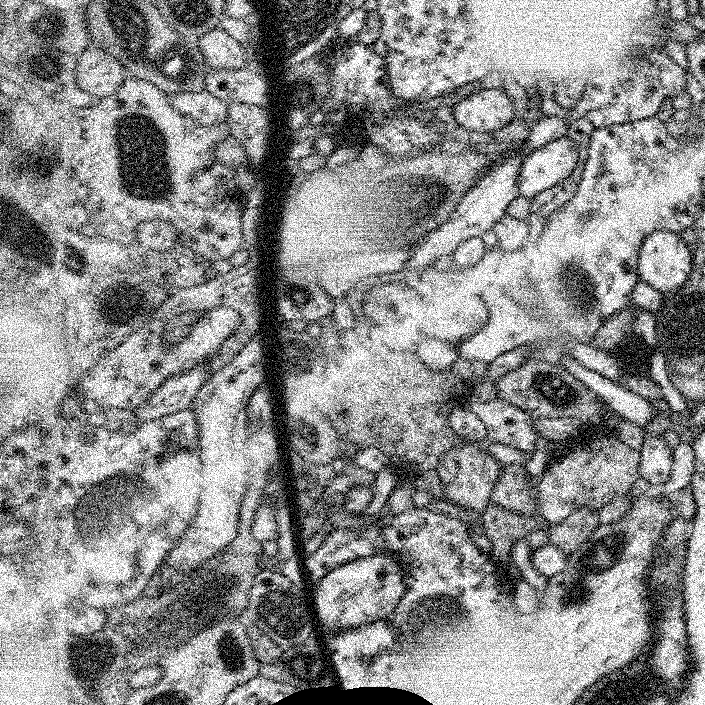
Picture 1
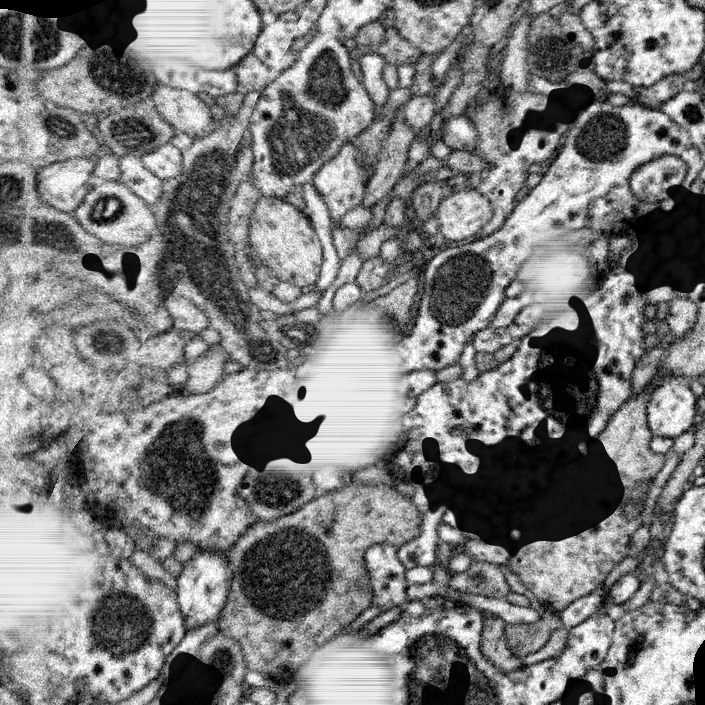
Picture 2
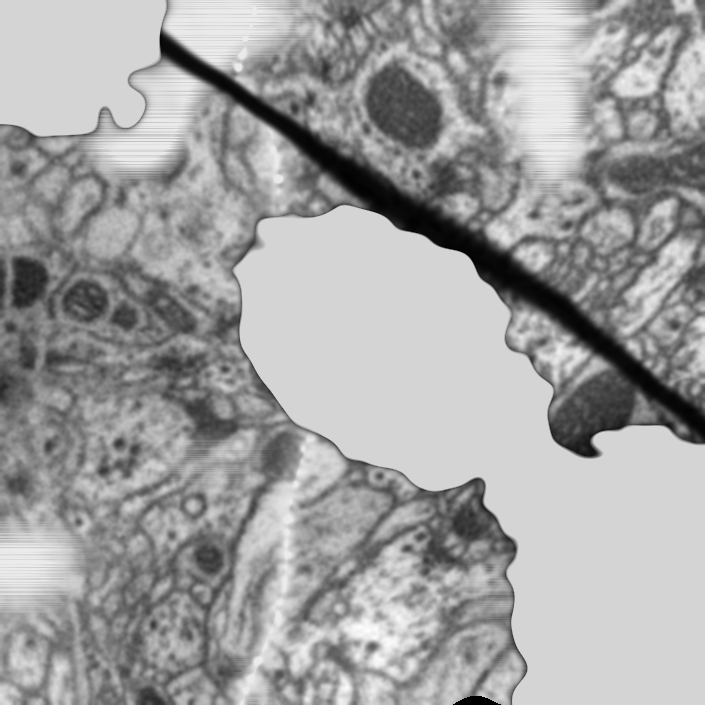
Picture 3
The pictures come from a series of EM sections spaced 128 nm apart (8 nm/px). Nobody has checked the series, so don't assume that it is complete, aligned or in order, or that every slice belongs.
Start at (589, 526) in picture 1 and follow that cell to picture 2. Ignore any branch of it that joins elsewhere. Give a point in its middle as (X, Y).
(522, 640)

